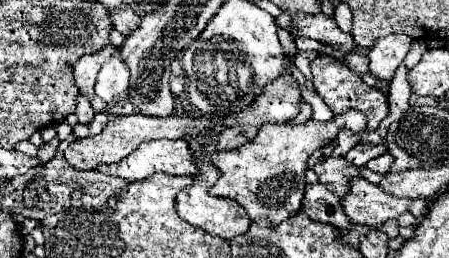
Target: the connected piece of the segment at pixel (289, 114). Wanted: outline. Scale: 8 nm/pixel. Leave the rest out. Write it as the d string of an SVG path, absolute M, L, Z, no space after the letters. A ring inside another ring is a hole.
M283 73L273 85L265 87L265 93L253 101L253 105L237 115L225 117L223 125L255 125L261 127L265 121L269 123L287 123L293 121L301 111L301 87L291 73Z

